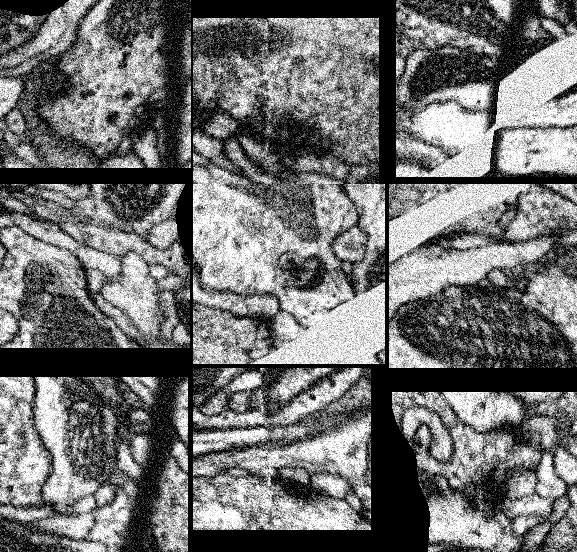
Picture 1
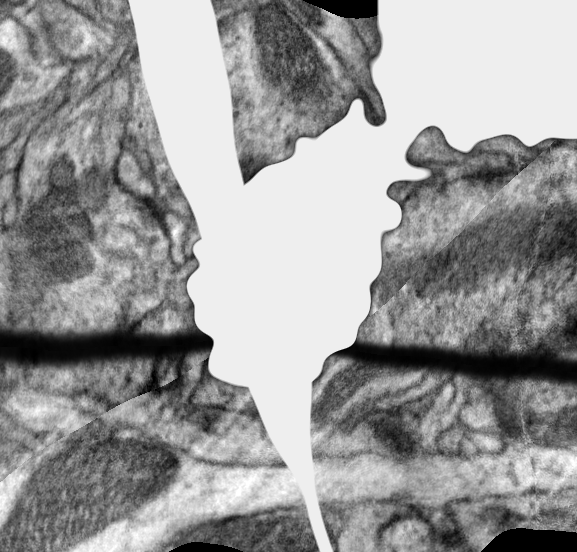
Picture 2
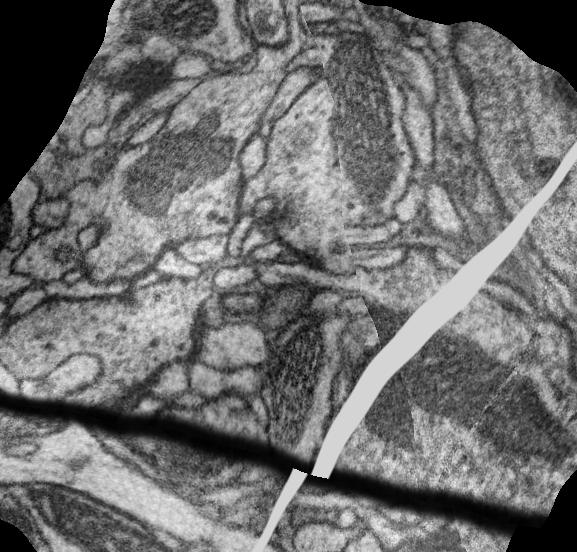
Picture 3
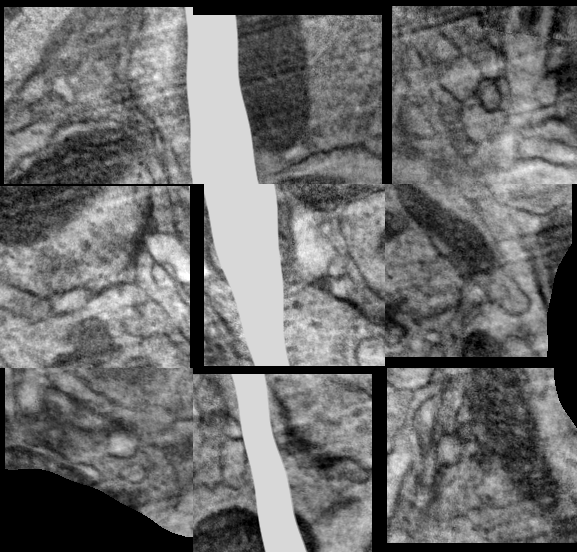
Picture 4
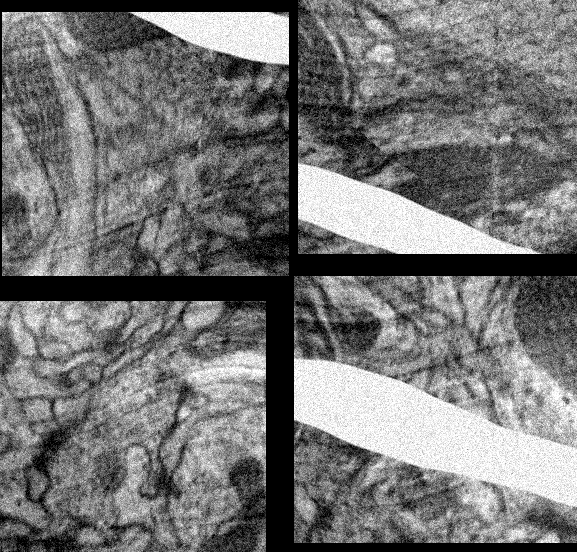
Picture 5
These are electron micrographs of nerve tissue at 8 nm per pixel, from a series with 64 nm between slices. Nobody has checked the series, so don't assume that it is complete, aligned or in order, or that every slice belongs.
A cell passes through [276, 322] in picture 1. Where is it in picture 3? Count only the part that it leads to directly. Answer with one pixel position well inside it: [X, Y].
[29, 301]

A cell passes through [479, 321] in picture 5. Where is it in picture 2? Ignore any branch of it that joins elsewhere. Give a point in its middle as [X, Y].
[112, 100]

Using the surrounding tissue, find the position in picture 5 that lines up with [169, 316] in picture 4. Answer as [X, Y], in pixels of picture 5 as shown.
[148, 314]

